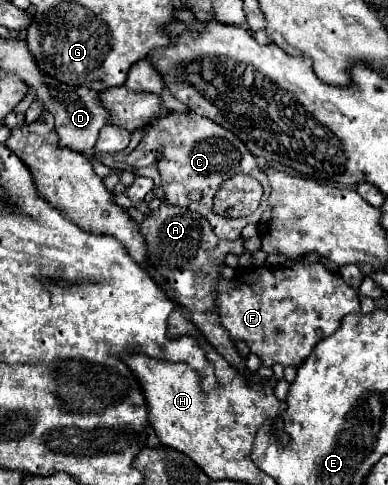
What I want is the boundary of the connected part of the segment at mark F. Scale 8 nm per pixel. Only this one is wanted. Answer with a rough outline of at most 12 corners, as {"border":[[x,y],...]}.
{"border":[[322,263],[220,279],[230,339],[300,367],[360,313]]}

